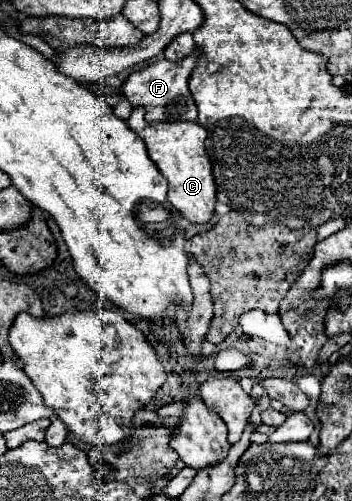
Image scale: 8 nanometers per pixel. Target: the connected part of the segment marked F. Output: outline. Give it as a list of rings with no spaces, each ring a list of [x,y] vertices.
[[[167,59],[151,63],[149,67],[131,73],[121,91],[123,97],[131,103],[131,107],[145,107],[147,121],[195,121],[197,119],[197,107],[193,101],[193,95],[189,93],[187,81],[189,81],[191,69],[181,69],[179,63],[169,63]]]

